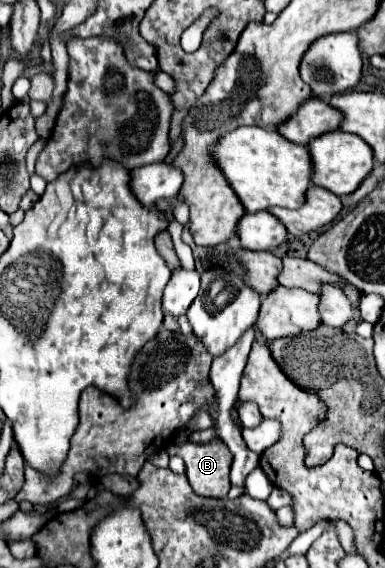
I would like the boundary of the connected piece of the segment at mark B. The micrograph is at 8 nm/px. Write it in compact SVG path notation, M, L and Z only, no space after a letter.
M218 438L208 444L186 442L182 446L168 446L170 456L180 456L186 464L186 476L198 496L226 498L230 490L228 470L232 454Z

